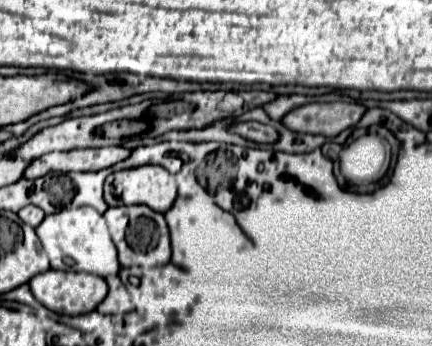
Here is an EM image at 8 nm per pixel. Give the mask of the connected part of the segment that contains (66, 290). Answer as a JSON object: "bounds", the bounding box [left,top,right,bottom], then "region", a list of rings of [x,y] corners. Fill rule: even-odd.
{"bounds":[29,271,107,315],"region":[[[45,271],[29,281],[29,287],[35,295],[35,299],[45,305],[49,311],[61,313],[61,315],[85,315],[97,309],[97,305],[107,295],[107,283],[105,279],[91,275],[91,273],[61,273],[61,271]]]}

